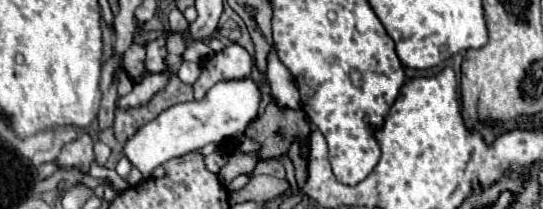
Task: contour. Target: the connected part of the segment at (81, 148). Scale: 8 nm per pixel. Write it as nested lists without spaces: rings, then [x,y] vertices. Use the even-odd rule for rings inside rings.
[[[82,134],[78,140],[66,144],[58,156],[58,164],[66,168],[80,168],[82,172],[88,172],[90,162],[94,162],[92,142],[94,140],[88,134]]]

